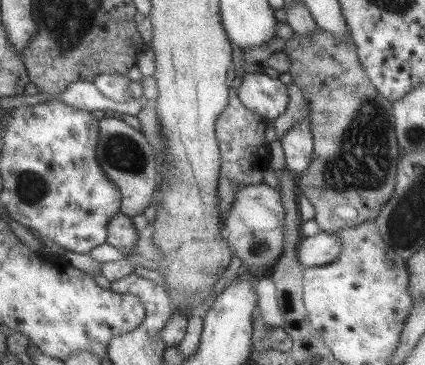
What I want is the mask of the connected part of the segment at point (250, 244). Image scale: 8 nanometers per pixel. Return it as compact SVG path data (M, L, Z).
M251 183L239 189L226 217L225 231L230 249L247 267L272 266L283 254L284 218L282 194L266 183Z

